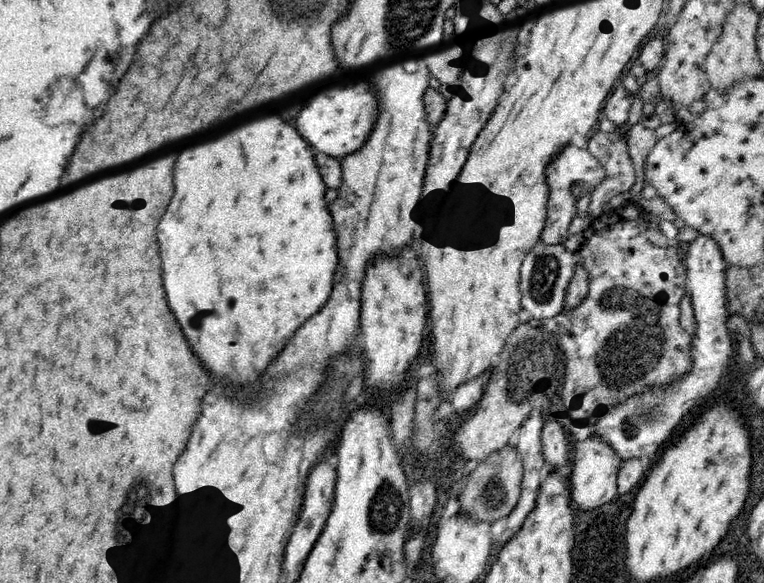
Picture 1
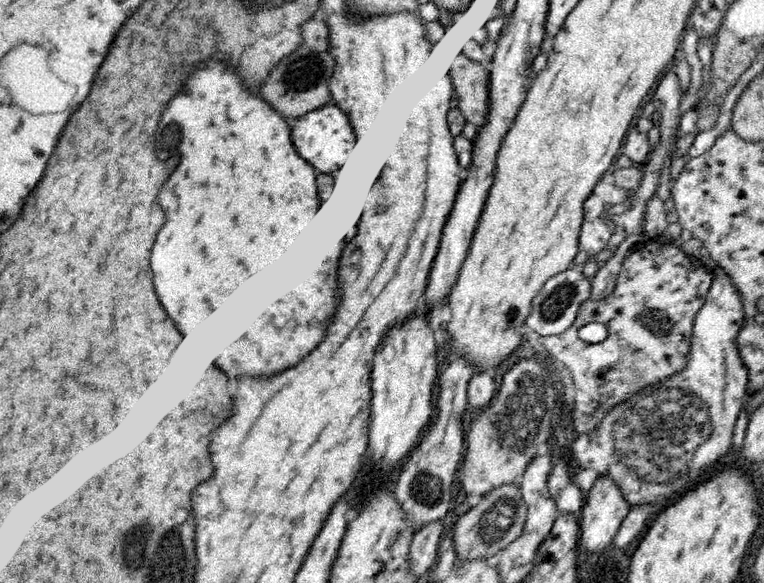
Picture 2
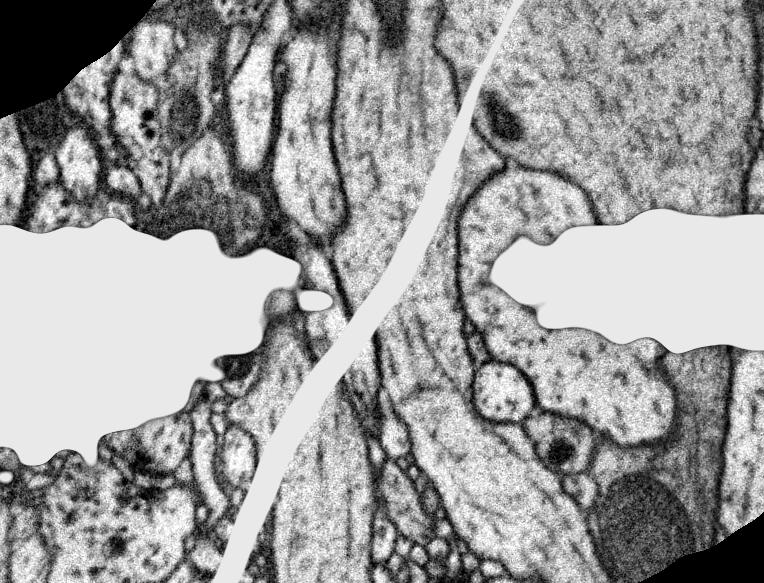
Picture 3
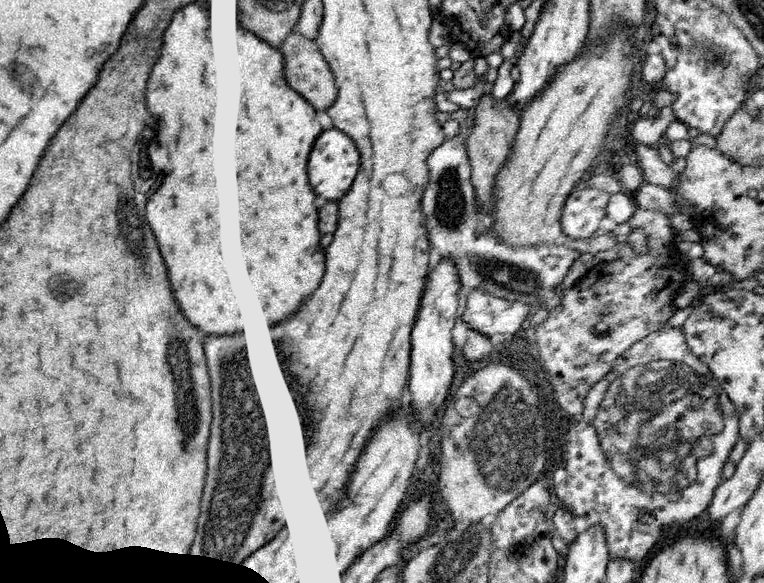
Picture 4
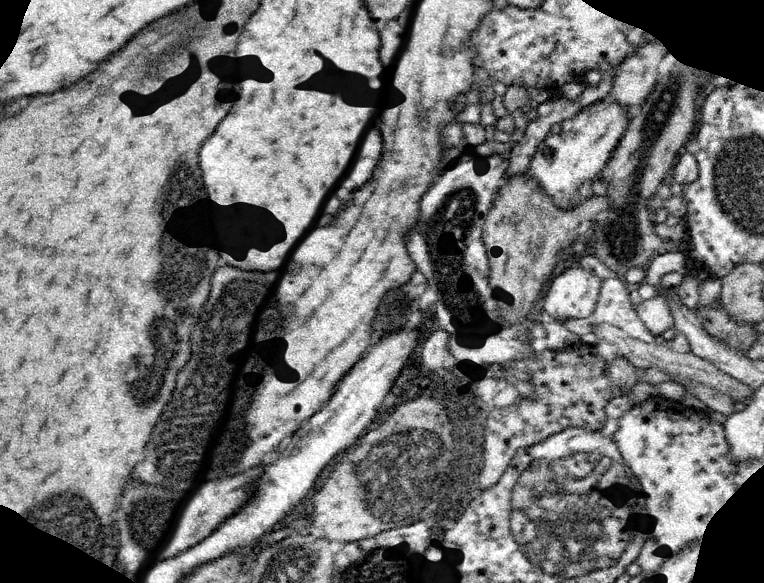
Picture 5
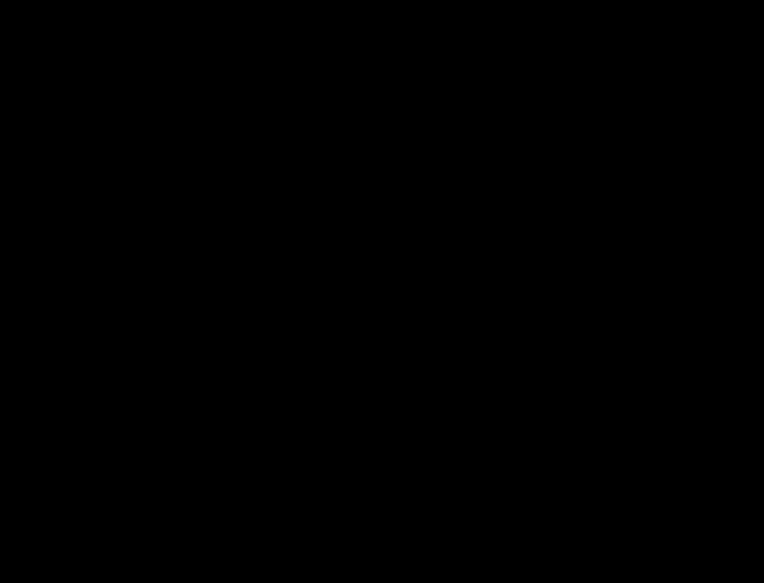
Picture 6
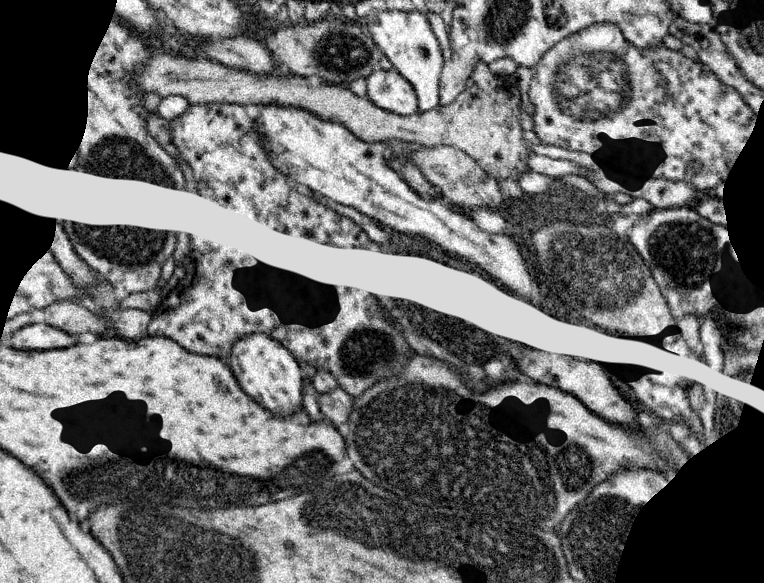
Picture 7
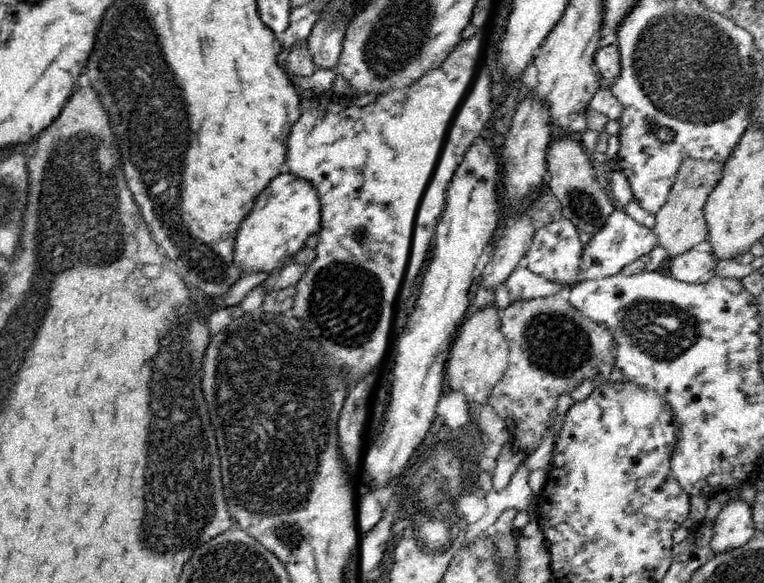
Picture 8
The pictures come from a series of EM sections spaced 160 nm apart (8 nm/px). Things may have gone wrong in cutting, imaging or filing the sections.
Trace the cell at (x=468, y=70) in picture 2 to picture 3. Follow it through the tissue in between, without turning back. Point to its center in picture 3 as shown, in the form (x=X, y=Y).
(x=402, y=501)

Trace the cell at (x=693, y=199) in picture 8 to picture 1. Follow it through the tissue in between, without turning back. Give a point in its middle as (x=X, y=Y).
(x=735, y=55)

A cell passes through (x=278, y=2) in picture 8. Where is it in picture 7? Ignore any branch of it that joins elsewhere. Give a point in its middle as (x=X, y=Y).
(x=33, y=337)

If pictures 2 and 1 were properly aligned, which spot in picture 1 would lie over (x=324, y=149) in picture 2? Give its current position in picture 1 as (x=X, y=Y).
(x=328, y=137)

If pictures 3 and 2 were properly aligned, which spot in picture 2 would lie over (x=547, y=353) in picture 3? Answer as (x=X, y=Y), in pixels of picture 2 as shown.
(x=263, y=160)

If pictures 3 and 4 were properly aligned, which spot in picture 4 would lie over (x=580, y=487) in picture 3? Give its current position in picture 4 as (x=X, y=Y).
(x=322, y=35)

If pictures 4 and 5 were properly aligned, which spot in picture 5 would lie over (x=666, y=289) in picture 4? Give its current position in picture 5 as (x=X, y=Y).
(x=634, y=387)

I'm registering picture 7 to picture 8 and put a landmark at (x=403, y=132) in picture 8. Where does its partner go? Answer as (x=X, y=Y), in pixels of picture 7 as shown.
(x=224, y=253)

